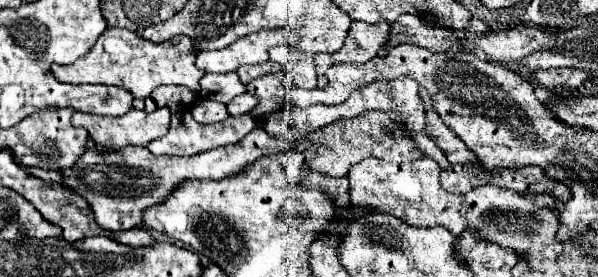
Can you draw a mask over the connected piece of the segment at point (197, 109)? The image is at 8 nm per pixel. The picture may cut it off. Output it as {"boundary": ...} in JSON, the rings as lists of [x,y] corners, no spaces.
{"boundary":[[[205,98],[195,100],[195,102],[189,106],[189,112],[193,114],[193,118],[195,118],[199,124],[215,124],[215,122],[221,122],[221,120],[229,118],[229,112],[227,112],[225,106],[221,106],[219,102],[205,100]]]}

